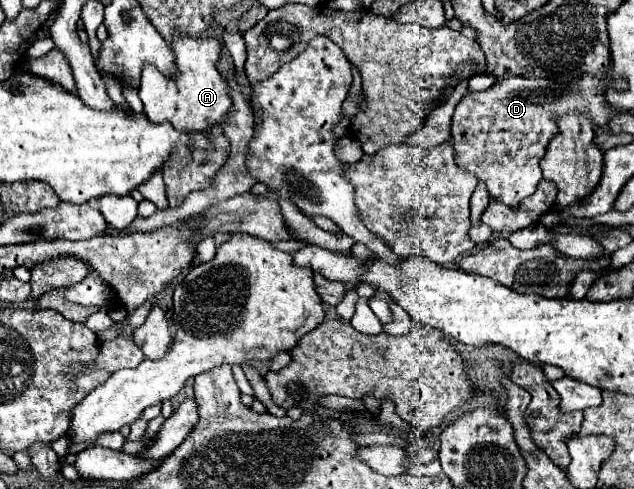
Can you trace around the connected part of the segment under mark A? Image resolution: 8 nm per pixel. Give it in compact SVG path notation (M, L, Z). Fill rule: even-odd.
M176 36L170 46L176 54L180 74L174 80L168 80L154 66L144 68L138 90L140 100L144 102L144 114L150 122L170 122L180 132L204 132L220 126L232 108L228 84L216 70L220 42L214 38Z

